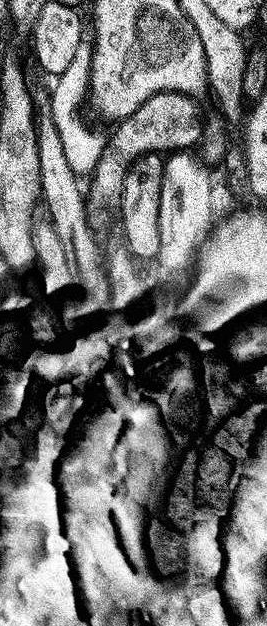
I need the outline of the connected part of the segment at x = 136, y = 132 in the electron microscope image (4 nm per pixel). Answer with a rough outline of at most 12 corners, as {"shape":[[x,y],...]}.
{"shape":[[161,91],[119,120],[86,191],[104,225],[139,157],[194,148],[204,118],[191,95]]}

